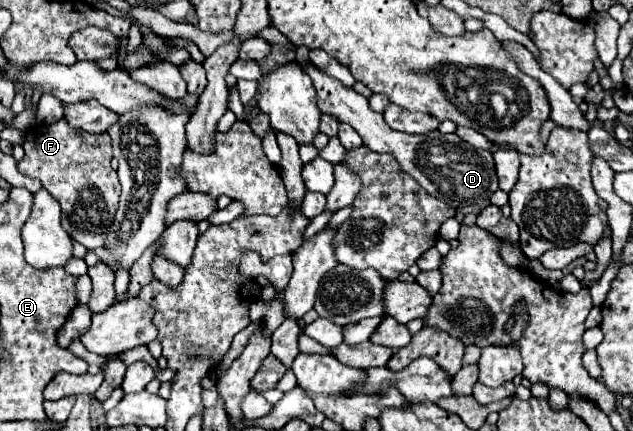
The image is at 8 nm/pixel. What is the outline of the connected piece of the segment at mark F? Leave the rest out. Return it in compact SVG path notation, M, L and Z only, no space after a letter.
M59 120L27 130L23 150L25 158L17 164L19 172L39 178L43 188L55 196L63 210L63 228L67 234L87 250L99 248L107 238L107 228L115 216L121 192L117 172L111 168L113 154L109 134L89 134L71 128L67 120Z

